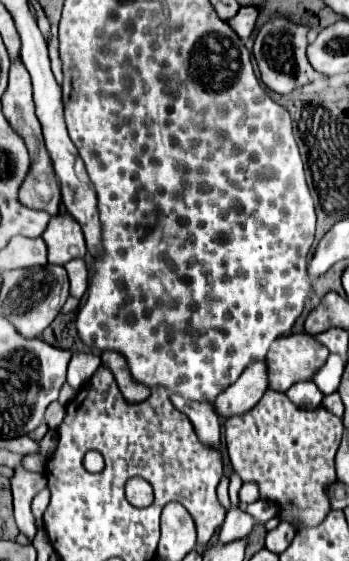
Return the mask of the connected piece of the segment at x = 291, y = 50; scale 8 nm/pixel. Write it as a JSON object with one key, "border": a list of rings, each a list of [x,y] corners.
{"border":[[[273,16],[259,28],[259,32],[255,36],[253,56],[257,60],[261,80],[269,90],[273,90],[277,94],[289,94],[293,88],[301,88],[301,86],[321,78],[311,68],[311,64],[307,62],[307,56],[305,56],[307,32],[309,32],[309,26],[295,24],[283,16]]]}

